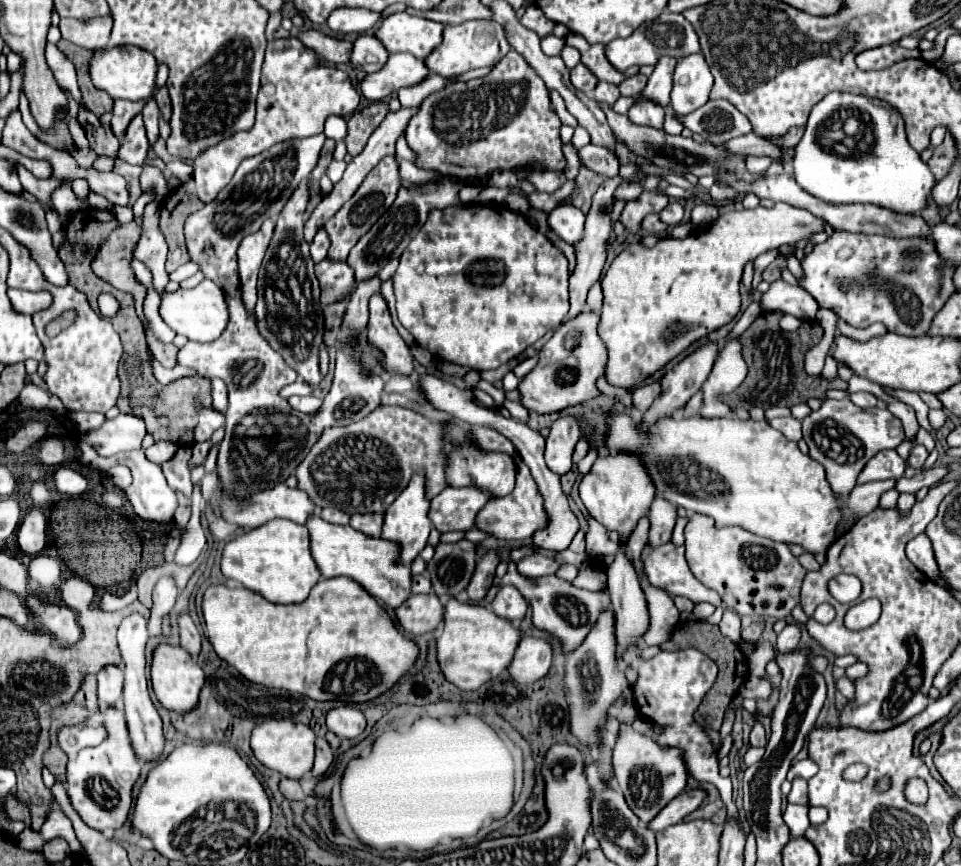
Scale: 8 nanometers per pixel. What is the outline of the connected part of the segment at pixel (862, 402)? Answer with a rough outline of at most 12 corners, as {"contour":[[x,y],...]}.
{"contour":[[852,393],[850,399],[862,409],[876,407],[872,393]]}

